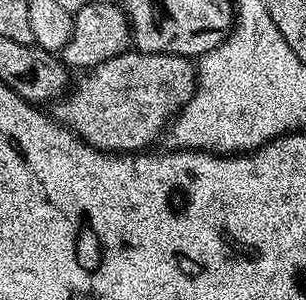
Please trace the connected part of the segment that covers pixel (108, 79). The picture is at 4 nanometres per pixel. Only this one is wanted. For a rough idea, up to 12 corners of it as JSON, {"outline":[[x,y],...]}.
{"outline":[[126,51],[56,120],[107,153],[145,151],[197,89],[187,57]]}

